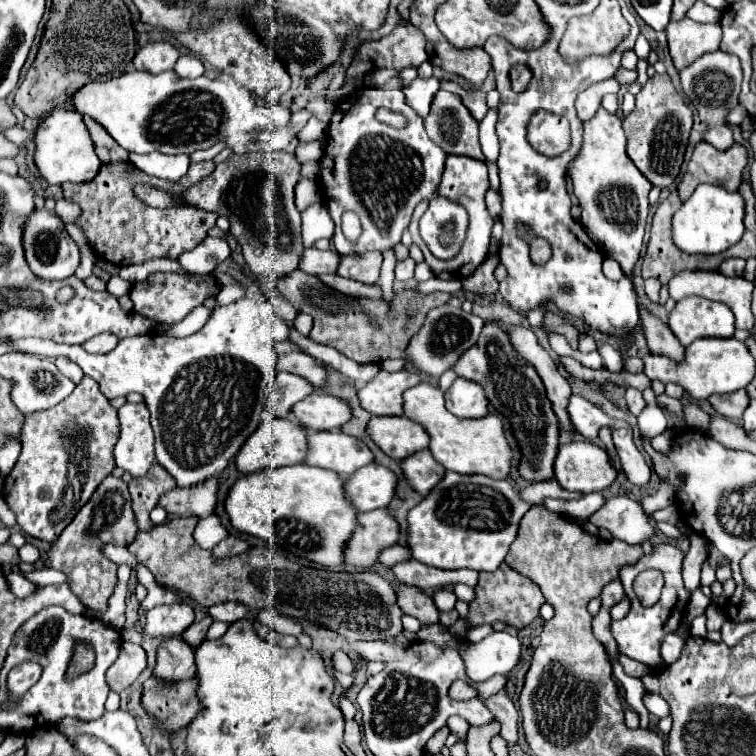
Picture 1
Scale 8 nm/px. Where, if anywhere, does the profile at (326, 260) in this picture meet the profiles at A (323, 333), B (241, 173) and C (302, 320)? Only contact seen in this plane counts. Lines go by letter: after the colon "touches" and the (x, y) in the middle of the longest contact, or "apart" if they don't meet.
A: touches (308, 273)
B: touches (298, 257)
C: apart

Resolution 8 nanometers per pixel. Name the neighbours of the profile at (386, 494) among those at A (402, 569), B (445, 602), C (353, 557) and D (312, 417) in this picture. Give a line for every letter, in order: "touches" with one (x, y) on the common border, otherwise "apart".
A: apart
B: apart
C: touches (371, 510)
D: apart

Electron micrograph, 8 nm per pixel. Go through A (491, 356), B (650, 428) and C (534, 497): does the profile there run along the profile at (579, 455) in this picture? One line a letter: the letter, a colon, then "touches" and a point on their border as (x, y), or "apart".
A: touches (553, 465)
B: apart
C: touches (565, 488)

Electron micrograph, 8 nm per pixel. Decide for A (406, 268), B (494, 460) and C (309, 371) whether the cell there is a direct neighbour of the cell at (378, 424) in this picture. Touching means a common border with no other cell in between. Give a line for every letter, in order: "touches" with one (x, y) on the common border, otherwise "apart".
A: apart
B: touches (421, 425)
C: apart

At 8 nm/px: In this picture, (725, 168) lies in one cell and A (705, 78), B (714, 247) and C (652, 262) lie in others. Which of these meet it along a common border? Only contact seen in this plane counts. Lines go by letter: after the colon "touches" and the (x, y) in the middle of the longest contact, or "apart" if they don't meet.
A: touches (716, 147)
B: touches (712, 184)
C: touches (678, 196)

